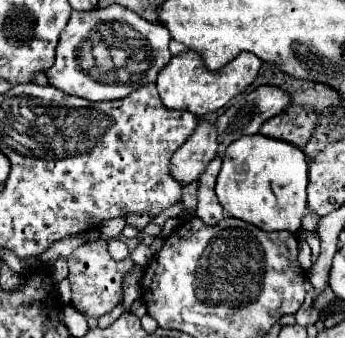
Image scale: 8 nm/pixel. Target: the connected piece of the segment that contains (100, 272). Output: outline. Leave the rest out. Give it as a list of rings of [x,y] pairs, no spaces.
[[[100,238],[92,244],[82,244],[68,256],[70,266],[70,284],[72,284],[72,304],[92,318],[100,318],[108,314],[114,306],[118,306],[124,298],[124,278],[133,268],[134,263],[130,257],[122,261],[112,260],[106,248],[106,240]]]

